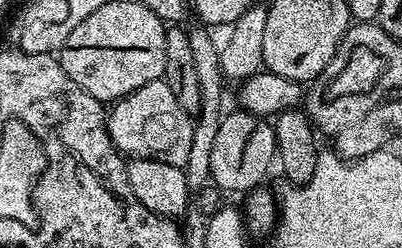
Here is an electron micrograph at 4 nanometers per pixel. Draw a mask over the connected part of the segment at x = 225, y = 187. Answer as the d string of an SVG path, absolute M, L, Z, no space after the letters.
M244 110L236 111L222 115L218 134L212 143L209 179L225 192L248 194L264 181L261 179L268 174L272 164L274 167L277 139L268 119L252 116Z

